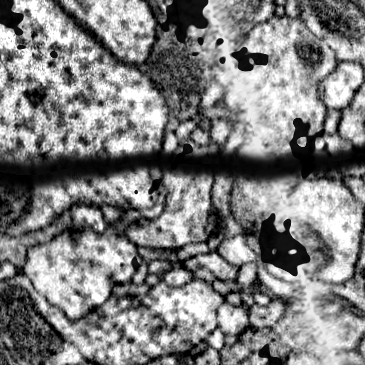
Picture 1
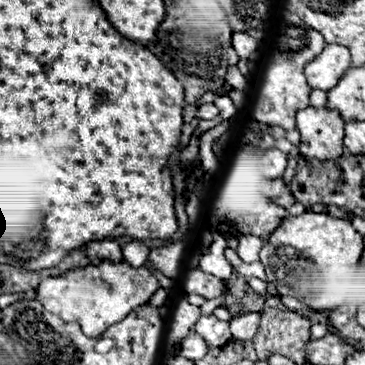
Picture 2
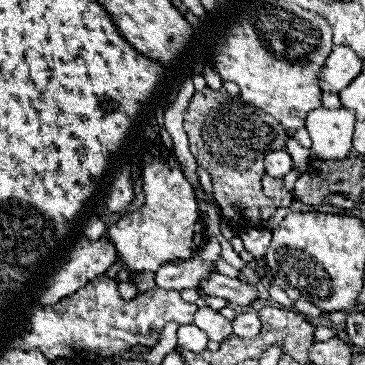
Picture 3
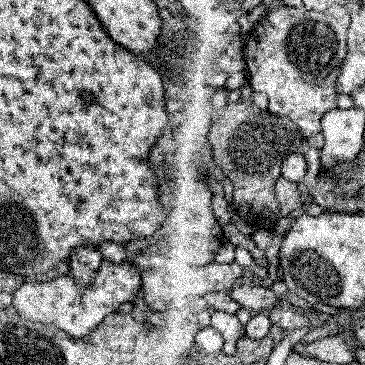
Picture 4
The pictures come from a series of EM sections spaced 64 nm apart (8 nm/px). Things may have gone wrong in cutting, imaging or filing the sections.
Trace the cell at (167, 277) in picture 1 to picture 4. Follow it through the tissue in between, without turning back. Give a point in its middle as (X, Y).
(216, 277)

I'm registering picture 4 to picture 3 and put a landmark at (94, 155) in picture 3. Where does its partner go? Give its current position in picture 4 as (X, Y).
(71, 146)

